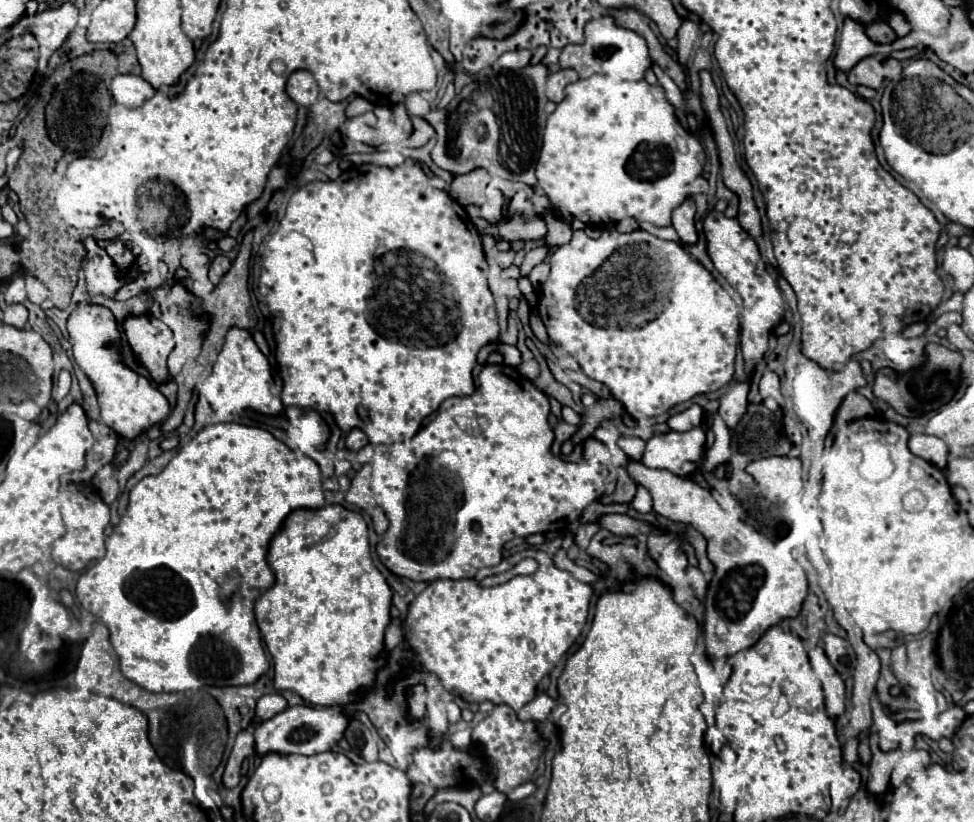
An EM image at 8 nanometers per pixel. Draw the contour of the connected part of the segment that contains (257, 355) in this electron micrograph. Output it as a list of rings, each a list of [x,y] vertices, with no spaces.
[[[232,327],[226,335],[226,343],[218,355],[212,375],[200,383],[198,389],[206,389],[206,399],[214,409],[256,409],[260,413],[278,413],[282,409],[280,391],[274,383],[268,359],[260,353],[250,333],[242,327]]]

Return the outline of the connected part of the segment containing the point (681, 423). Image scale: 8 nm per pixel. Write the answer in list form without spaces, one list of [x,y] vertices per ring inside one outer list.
[[[690,405],[688,409],[668,417],[666,425],[668,429],[674,429],[674,431],[686,431],[694,425],[700,425],[700,421],[702,421],[702,409],[698,405]]]

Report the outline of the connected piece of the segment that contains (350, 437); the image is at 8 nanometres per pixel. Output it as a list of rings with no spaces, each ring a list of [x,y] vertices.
[[[354,427],[352,431],[346,433],[346,445],[348,445],[352,451],[358,451],[358,449],[362,449],[364,445],[368,445],[368,437],[366,437],[366,433],[364,433],[362,429]]]

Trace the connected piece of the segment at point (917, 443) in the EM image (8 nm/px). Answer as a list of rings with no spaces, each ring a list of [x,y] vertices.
[[[926,433],[912,435],[910,441],[908,441],[908,449],[914,455],[922,457],[924,461],[936,465],[938,469],[946,469],[946,465],[948,465],[950,451],[948,451],[946,443],[938,437],[934,437],[934,435],[926,435]]]

